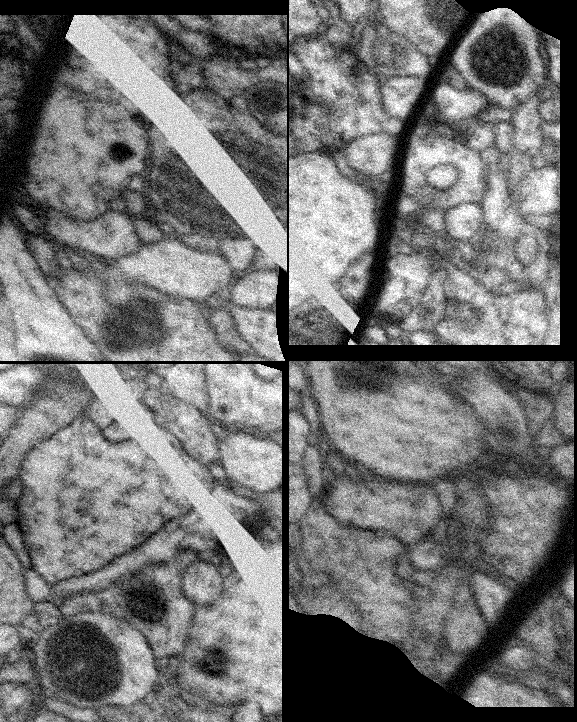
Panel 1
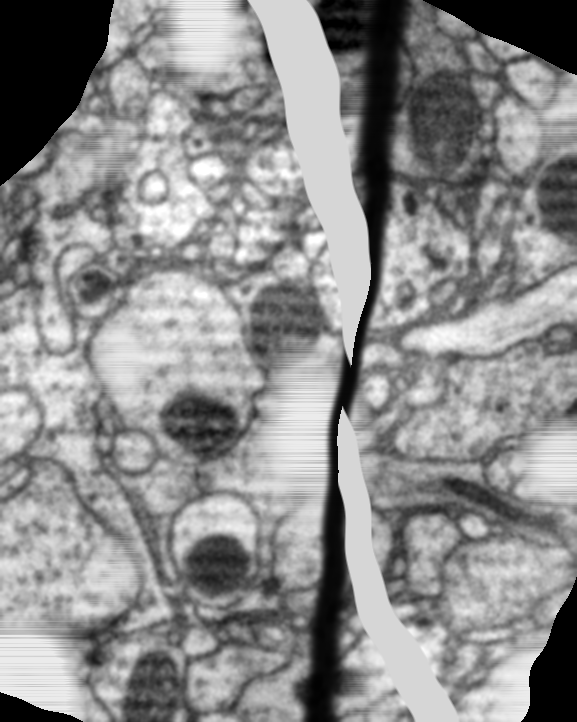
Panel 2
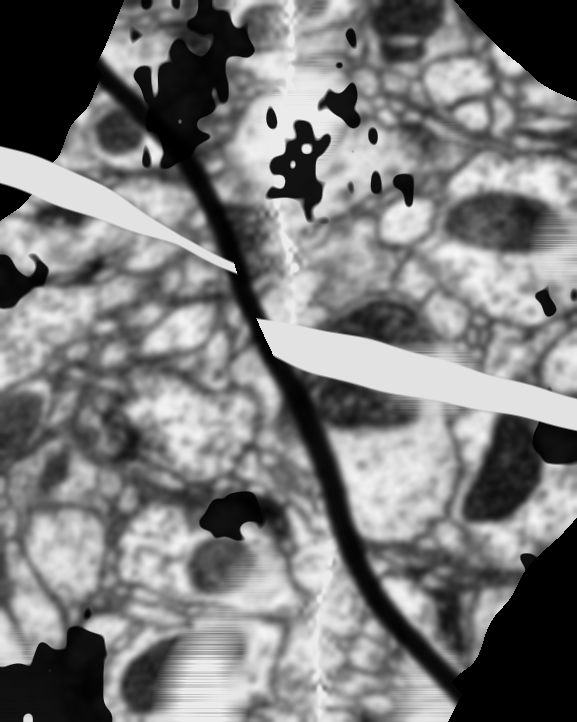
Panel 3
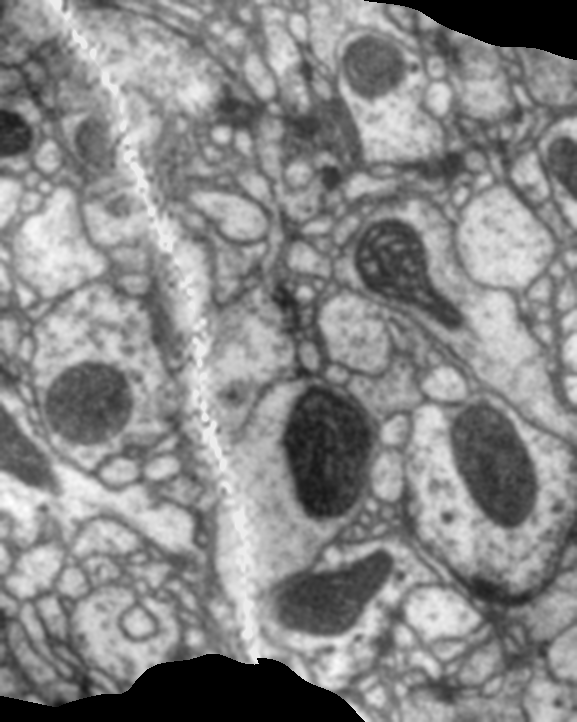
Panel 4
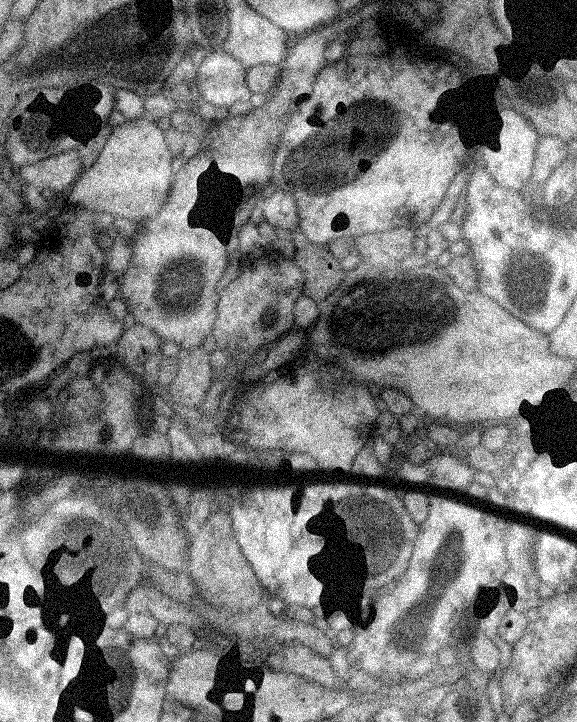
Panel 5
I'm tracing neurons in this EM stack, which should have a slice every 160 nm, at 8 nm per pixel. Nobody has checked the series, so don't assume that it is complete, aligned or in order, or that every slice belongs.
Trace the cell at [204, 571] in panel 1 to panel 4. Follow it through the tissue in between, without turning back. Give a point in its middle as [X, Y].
[387, 484]

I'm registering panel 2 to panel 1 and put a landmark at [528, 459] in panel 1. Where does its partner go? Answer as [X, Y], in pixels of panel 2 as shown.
[368, 435]

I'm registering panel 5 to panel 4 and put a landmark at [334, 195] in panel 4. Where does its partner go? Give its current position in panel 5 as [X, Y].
[124, 368]

